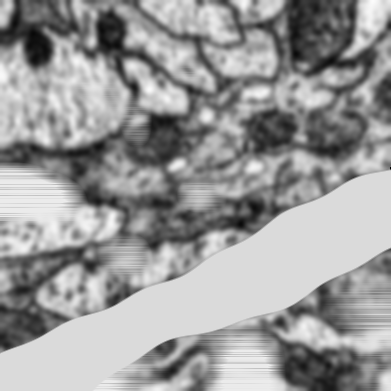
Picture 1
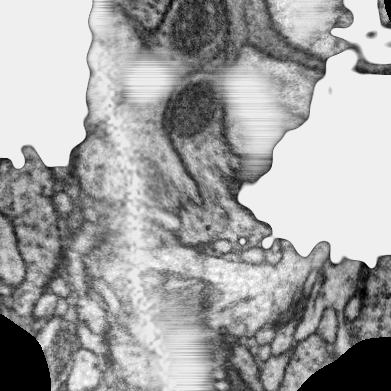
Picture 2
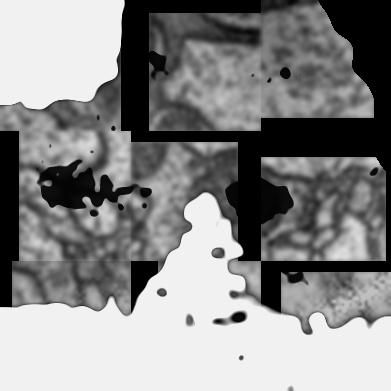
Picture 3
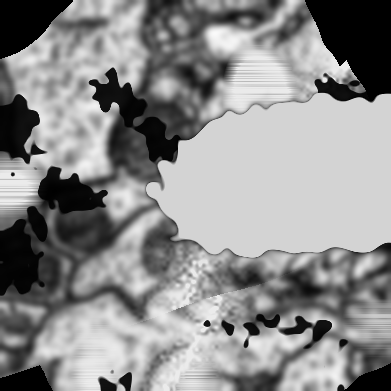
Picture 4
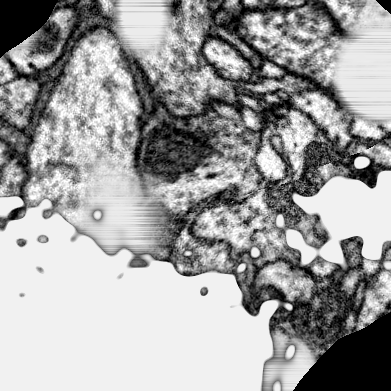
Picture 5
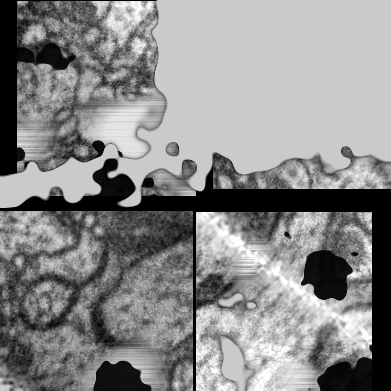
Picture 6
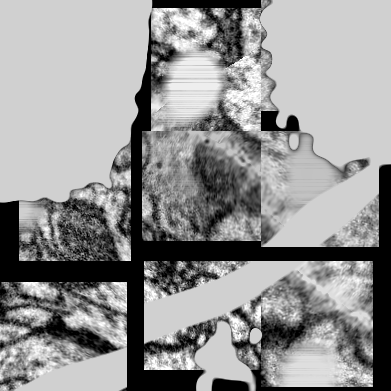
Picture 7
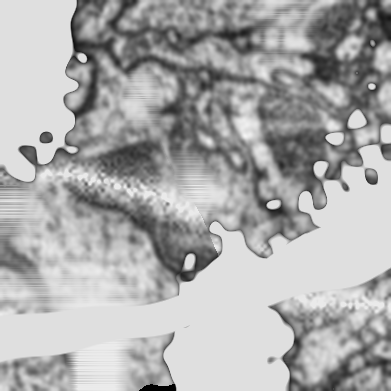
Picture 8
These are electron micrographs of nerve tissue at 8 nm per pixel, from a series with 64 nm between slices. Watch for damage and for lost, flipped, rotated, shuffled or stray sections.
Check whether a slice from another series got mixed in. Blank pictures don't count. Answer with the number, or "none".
1

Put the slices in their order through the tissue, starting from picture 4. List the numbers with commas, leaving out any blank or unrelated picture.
4, 2, 3, 8, 6, 7, 5

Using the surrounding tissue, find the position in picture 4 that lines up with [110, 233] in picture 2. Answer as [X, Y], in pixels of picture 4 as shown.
[221, 275]

